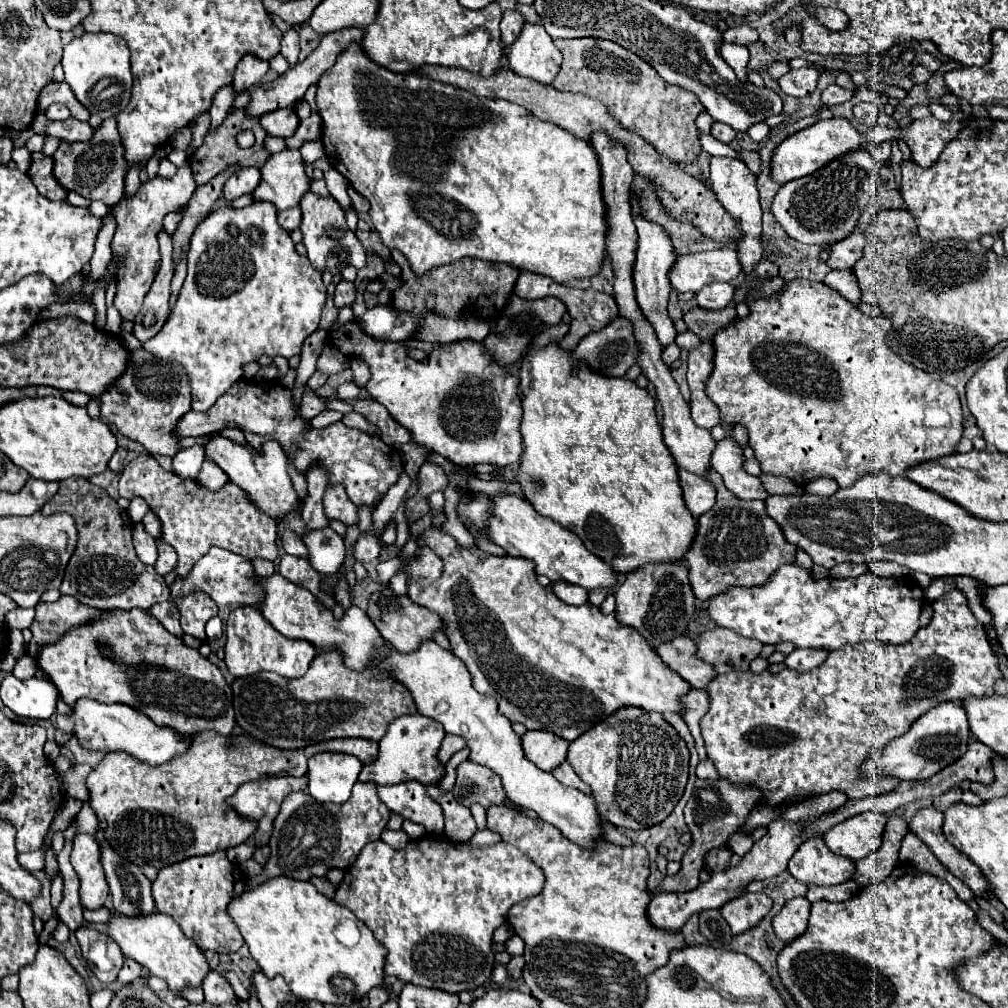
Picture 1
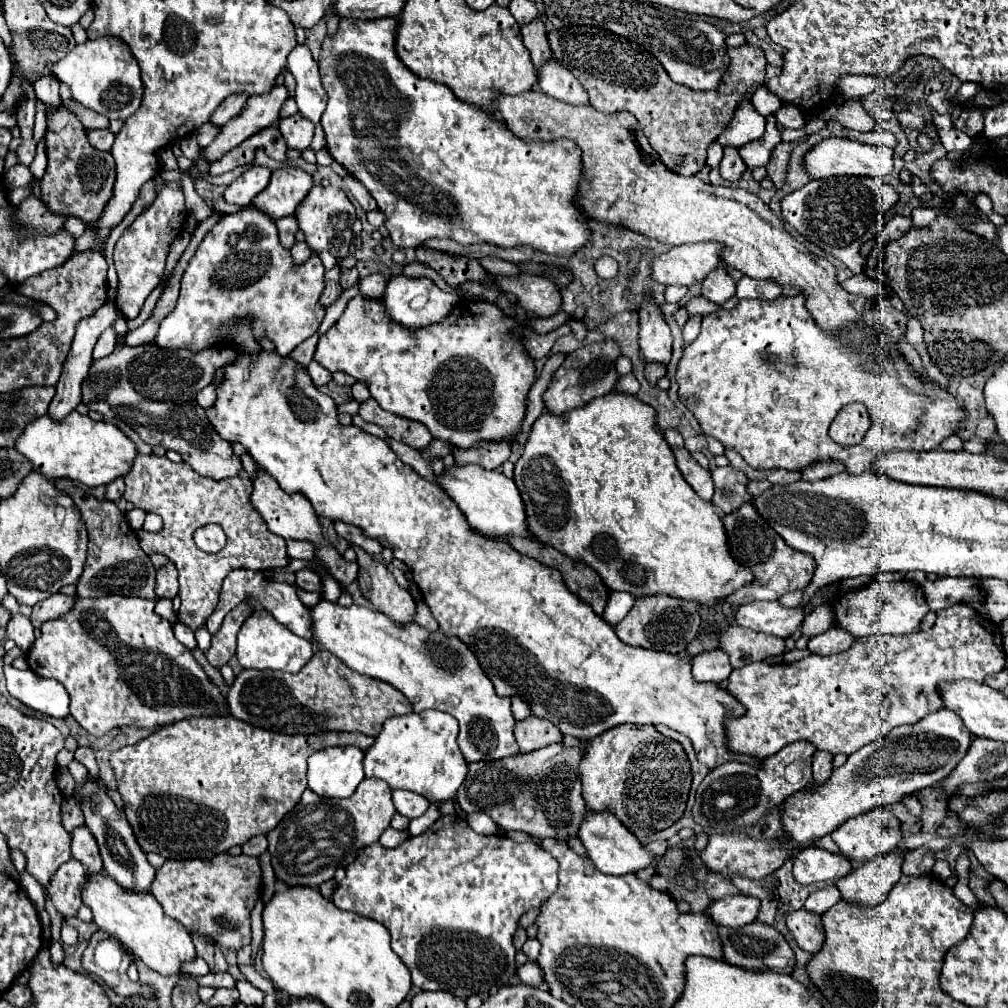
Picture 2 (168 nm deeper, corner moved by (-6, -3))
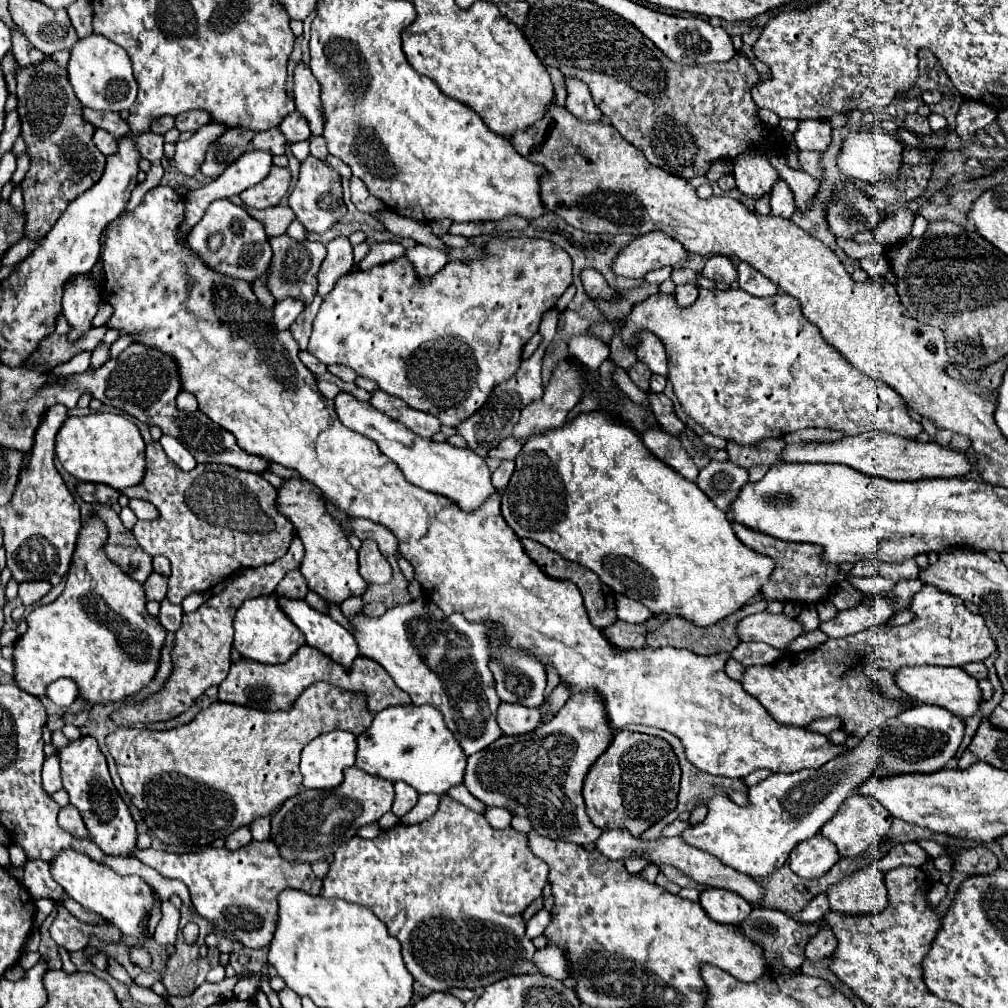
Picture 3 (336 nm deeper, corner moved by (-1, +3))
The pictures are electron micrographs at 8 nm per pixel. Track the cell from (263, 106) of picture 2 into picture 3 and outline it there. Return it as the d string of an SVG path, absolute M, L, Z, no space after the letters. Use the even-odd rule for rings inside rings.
M210 122L200 130L196 130L196 134L190 140L178 142L174 156L176 168L186 176L194 176L200 170L200 164L204 162L210 144L218 140L228 128L230 126L226 126L224 122Z

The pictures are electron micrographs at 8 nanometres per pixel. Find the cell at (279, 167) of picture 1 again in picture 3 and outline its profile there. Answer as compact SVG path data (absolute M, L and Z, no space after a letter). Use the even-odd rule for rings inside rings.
M272 166L268 178L260 182L260 186L252 186L252 190L244 190L240 198L246 206L258 208L258 210L278 206L290 188L290 180L292 180L292 174L288 168Z

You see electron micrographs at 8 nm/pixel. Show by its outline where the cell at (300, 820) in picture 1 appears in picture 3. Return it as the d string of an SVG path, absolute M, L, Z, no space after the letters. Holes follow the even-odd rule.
M352 766L344 772L344 782L332 790L302 790L284 802L270 822L270 840L276 844L280 856L288 862L314 864L326 860L334 850L358 834L366 824L378 822L394 800L394 784L378 776L366 774Z

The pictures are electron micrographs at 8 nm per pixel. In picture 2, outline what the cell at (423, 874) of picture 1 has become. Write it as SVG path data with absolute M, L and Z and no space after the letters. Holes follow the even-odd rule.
M459 814L441 816L427 832L423 832L419 836L409 836L403 844L399 844L393 850L383 848L379 842L363 848L363 852L357 856L357 860L353 864L349 864L345 868L345 872L347 872L347 876L337 884L337 888L335 888L333 896L331 896L333 904L337 908L341 908L341 910L349 910L349 912L355 912L359 916L381 922L391 932L391 948L403 960L403 964L411 970L415 986L419 986L421 990L443 990L443 992L449 992L449 994L457 996L457 998L463 998L463 1000L467 996L471 996L471 994L489 996L497 988L509 984L515 978L517 948L513 946L513 936L515 936L515 930L519 926L519 920L529 908L541 906L557 890L557 860L549 852L545 852L537 842L515 842L509 836L499 836L499 834L481 836L481 834L473 832L469 828L467 820L463 816L459 816Z

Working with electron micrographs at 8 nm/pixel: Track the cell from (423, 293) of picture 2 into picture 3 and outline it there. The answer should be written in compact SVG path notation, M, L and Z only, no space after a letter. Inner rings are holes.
M416 244L416 246L408 248L406 258L412 264L416 278L420 278L420 280L432 278L448 262L448 258L442 250L428 248L428 246L422 246L422 244Z

